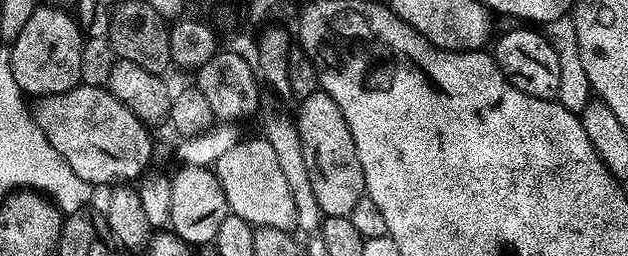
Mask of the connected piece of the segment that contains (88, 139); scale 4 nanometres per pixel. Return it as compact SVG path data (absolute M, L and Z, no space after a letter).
M80 83L63 94L40 97L34 104L37 105L32 105L31 108L33 121L43 132L47 142L51 142L51 146L59 150L67 166L71 166L71 170L75 170L75 174L79 174L79 178L83 178L89 184L112 186L120 182L133 182L150 167L149 155L153 152L153 144L149 141L150 129L135 118L131 110L127 110L109 92L108 87L96 88Z

